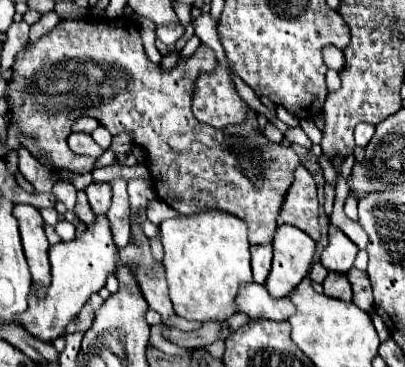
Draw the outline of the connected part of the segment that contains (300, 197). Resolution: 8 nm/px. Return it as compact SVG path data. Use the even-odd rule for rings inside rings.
M299 166L295 170L293 186L287 192L283 210L277 218L277 224L291 224L309 234L315 242L321 238L319 230L319 202L317 202L317 184L307 168Z

